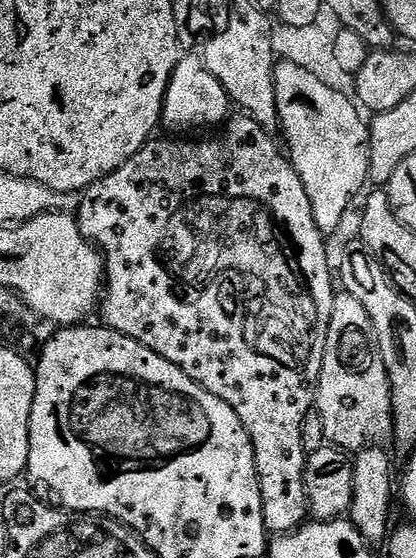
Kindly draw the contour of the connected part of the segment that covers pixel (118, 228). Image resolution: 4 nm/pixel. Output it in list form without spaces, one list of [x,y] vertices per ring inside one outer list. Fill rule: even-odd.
[[[246,113],[232,114],[222,124],[221,130],[223,132],[212,139],[152,138],[136,155],[129,157],[121,169],[103,175],[101,181],[89,185],[82,192],[83,200],[77,218],[81,233],[99,248],[103,256],[105,282],[101,292],[102,322],[125,337],[133,337],[133,341],[145,345],[145,349],[153,349],[153,353],[165,357],[165,361],[177,365],[181,373],[213,393],[213,397],[225,401],[225,405],[229,405],[229,409],[241,417],[241,425],[245,425],[245,433],[249,433],[249,441],[253,445],[257,481],[261,485],[263,520],[268,532],[286,535],[288,531],[302,527],[309,519],[303,480],[309,452],[301,445],[301,421],[305,421],[305,413],[313,410],[317,403],[319,374],[337,287],[333,282],[332,264],[331,267],[327,264],[327,247],[323,244],[326,243],[325,236],[317,229],[317,221],[313,221],[309,193],[305,193],[301,177],[297,177],[295,166],[281,150],[280,144],[271,140],[274,139],[272,132],[261,129],[261,125],[257,125],[257,121],[253,121]]]

